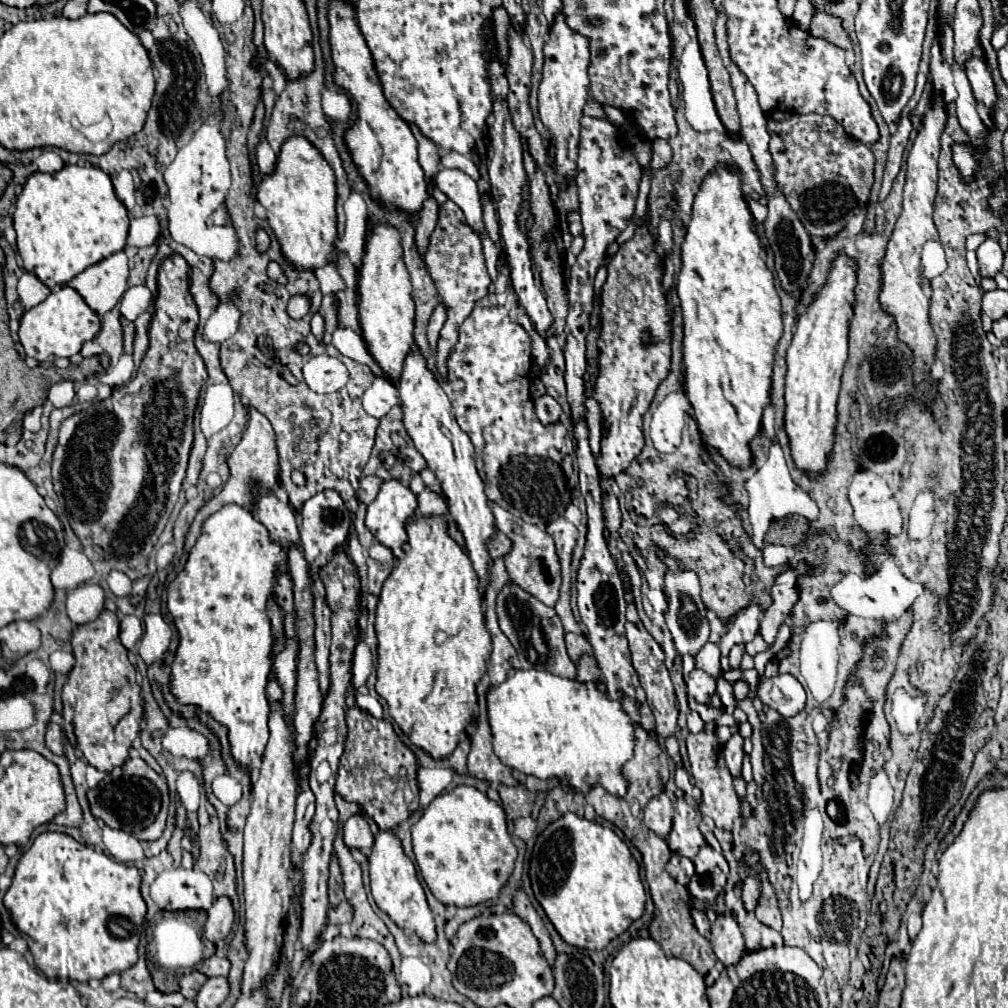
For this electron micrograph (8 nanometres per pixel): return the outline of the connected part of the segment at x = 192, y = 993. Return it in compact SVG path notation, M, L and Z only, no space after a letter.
M190 971L186 975L182 975L180 979L180 993L186 997L186 999L194 999L200 991L200 987L208 981L208 977L200 971Z

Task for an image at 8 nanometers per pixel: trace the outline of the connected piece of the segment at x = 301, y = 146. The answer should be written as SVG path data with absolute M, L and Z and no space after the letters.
M294 135L282 143L276 165L274 165L274 173L270 173L270 177L262 177L262 183L258 187L258 201L268 209L268 223L280 241L282 253L286 255L286 259L294 263L294 267L314 269L320 265L328 265L332 261L332 251L334 251L334 241L336 241L334 171L330 169L322 153L318 153L318 149L310 141L306 141L306 137Z

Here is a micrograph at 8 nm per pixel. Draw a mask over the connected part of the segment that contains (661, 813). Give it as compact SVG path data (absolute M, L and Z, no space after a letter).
M660 793L658 797L652 797L644 809L644 825L654 831L658 837L666 839L672 829L672 815L674 807L666 793Z

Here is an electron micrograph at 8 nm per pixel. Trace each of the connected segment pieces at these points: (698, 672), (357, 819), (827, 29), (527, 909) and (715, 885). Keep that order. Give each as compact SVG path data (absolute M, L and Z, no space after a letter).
M694 669L694 671L690 671L690 675L686 679L686 691L698 703L708 705L710 697L716 693L716 681L702 669Z
M354 815L344 823L344 841L348 849L358 849L362 853L366 853L372 847L374 835L370 831L370 825L362 819L362 815Z
M814 13L812 25L810 25L810 33L814 33L814 37L826 37L826 41L834 41L834 45L838 45L844 51L852 49L852 43L846 37L840 21L836 17L832 17L832 15Z
M516 889L514 895L512 895L512 913L518 915L518 917L522 917L522 921L526 921L526 923L530 925L534 937L536 937L538 943L540 943L540 949L542 949L542 953L544 953L548 965L554 967L556 949L554 949L554 945L552 945L552 939L550 939L550 935L548 935L548 931L546 931L542 919L540 919L538 913L534 911L530 899L526 897L526 893L524 893L522 889Z
M704 845L692 863L696 867L696 873L688 883L690 895L704 903L714 901L728 879L728 863L724 855L714 851L710 845Z

